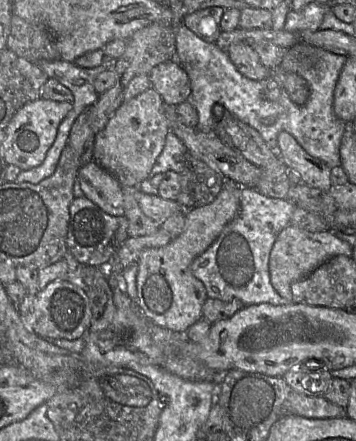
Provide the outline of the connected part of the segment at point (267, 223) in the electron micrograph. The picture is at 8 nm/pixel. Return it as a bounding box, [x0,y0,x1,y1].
[191,187,296,306]

